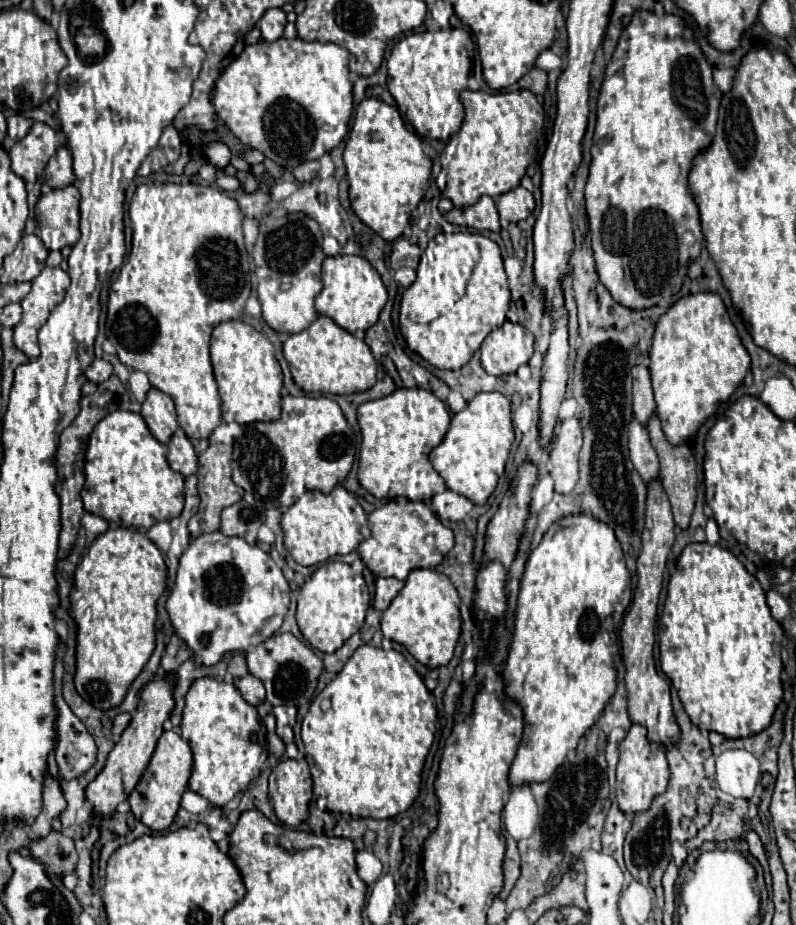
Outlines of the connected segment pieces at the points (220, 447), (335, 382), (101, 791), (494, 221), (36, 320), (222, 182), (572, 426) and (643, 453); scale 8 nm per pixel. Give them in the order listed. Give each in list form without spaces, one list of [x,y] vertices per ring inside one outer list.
[[[211,444],[201,456],[199,456],[199,470],[197,470],[197,478],[199,478],[199,496],[201,496],[201,504],[197,514],[189,520],[189,534],[191,538],[197,538],[201,534],[207,532],[215,532],[221,526],[221,510],[227,506],[233,506],[235,502],[239,502],[243,498],[243,488],[239,488],[233,480],[231,480],[231,446],[225,444]]]
[[[319,316],[307,330],[291,334],[283,342],[285,360],[293,374],[293,380],[305,392],[321,394],[355,394],[373,388],[377,376],[377,360],[373,358],[369,346],[339,328],[331,318]]]
[[[163,676],[161,680],[151,680],[143,688],[139,706],[133,712],[129,726],[121,734],[115,748],[109,752],[105,768],[101,770],[101,774],[85,790],[85,796],[91,804],[91,812],[95,816],[111,818],[117,810],[117,804],[129,798],[129,794],[133,792],[133,788],[141,780],[141,774],[145,772],[145,768],[151,760],[155,744],[157,744],[159,736],[163,734],[163,722],[169,718],[173,706],[175,706],[175,700],[171,700],[171,676]]]
[[[489,196],[479,198],[479,202],[469,206],[469,208],[455,208],[449,214],[447,214],[447,218],[453,224],[463,224],[463,226],[467,226],[471,230],[491,230],[491,232],[499,232],[501,230],[495,202]]]
[[[45,266],[43,272],[35,280],[31,280],[31,290],[21,300],[23,318],[13,328],[15,346],[29,358],[39,356],[37,332],[47,322],[51,310],[63,300],[67,288],[69,288],[69,274],[63,272],[59,266],[57,268]]]
[[[217,170],[217,186],[223,188],[223,190],[227,190],[227,192],[233,192],[233,190],[239,188],[239,180],[235,176],[233,178],[225,176],[223,170]]]
[[[567,418],[555,434],[551,448],[551,478],[555,482],[555,492],[569,494],[579,478],[577,458],[581,450],[581,424],[577,418]]]
[[[633,420],[629,426],[629,452],[631,452],[631,462],[633,462],[635,470],[639,472],[639,476],[643,478],[645,484],[659,478],[657,452],[651,446],[647,428],[641,426],[637,420]]]

